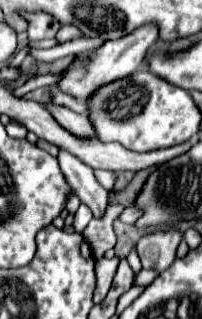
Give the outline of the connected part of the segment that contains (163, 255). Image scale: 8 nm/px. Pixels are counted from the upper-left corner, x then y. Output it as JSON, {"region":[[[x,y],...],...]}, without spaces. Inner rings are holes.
{"region":[[[159,230],[149,236],[143,236],[137,242],[137,254],[141,258],[141,264],[157,272],[169,268],[175,260],[175,252],[181,242],[181,236],[183,234],[179,230],[165,230],[165,232]]]}

